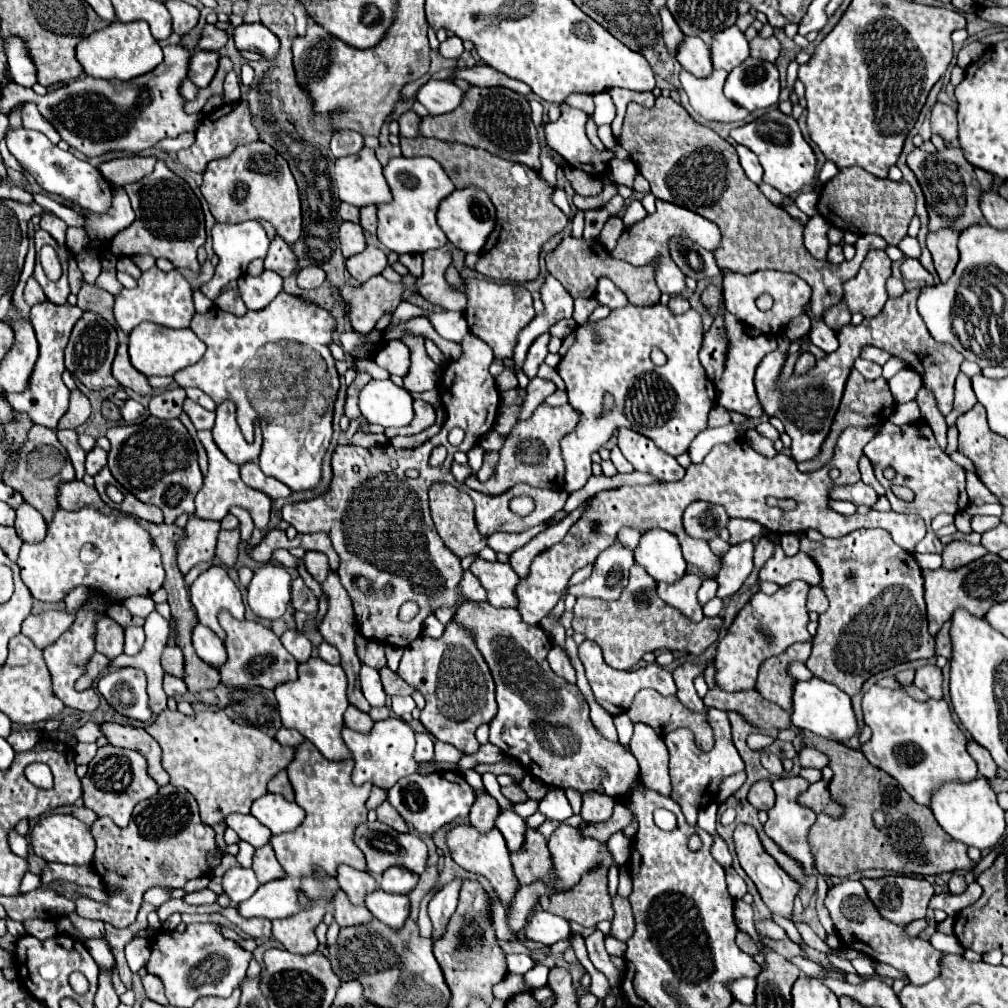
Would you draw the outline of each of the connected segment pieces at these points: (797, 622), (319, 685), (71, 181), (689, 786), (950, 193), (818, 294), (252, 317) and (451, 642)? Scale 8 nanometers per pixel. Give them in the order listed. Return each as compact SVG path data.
M796 580L780 588L772 596L756 592L750 598L750 602L736 614L726 636L718 644L718 654L714 660L714 666L716 666L714 682L720 690L738 692L738 690L754 688L756 674L764 658L782 654L794 642L812 640L812 636L806 630L806 624L810 620L806 610L806 594L808 594L808 584L802 580Z
M310 658L298 666L298 680L282 682L274 688L278 700L278 712L286 728L296 728L306 740L310 740L326 760L352 758L340 736L344 726L344 712L348 708L346 698L346 674L342 666L332 666L322 658Z
M8 126L8 132L4 136L10 154L22 164L26 172L34 176L34 180L50 194L58 194L66 200L72 200L80 208L88 208L94 212L106 212L112 200L110 184L98 174L98 168L90 166L84 160L78 160L74 154L60 150L56 144L52 144L42 132L28 130L28 128L12 128Z
M710 710L708 712L708 722L716 734L716 744L710 752L698 750L695 744L693 733L686 728L680 728L672 731L663 737L664 744L670 752L670 780L672 780L672 794L670 798L682 808L684 818L688 824L696 824L696 816L702 808L712 804L718 794L718 784L736 772L744 770L744 762L738 754L738 750L732 744L730 736L730 722L726 712L722 710Z
M914 148L908 154L908 168L916 174L916 180L924 192L926 198L926 210L928 210L928 230L936 232L942 228L952 230L966 230L972 224L984 222L984 216L980 212L980 194L984 190L992 188L992 174L986 170L980 170L972 166L960 148L944 148L942 152L928 154L920 148Z
M660 96L652 110L636 102L628 104L620 144L630 152L632 162L650 182L650 190L658 200L684 206L720 228L722 240L712 252L720 270L740 274L780 270L796 274L812 288L812 312L820 318L826 308L842 300L842 284L858 274L860 264L852 264L852 270L840 270L832 262L822 262L810 256L802 244L804 226L780 206L768 202L758 186L748 182L734 146L714 130L692 120L678 102Z
M280 292L266 308L248 310L244 316L234 316L212 306L206 314L194 314L190 328L206 344L206 354L196 366L188 366L176 372L174 382L182 388L200 388L216 404L224 400L236 400L238 422L246 440L252 438L252 422L260 422L264 436L260 468L264 470L264 474L278 478L296 492L318 486L320 464L332 436L332 412L340 386L334 358L328 350L334 334L334 318L330 316L330 312L286 292Z
M448 622L440 638L418 636L404 648L398 676L424 696L426 706L420 714L420 722L436 740L448 742L464 754L472 754L480 748L474 732L480 724L496 716L494 680L472 634L462 624Z

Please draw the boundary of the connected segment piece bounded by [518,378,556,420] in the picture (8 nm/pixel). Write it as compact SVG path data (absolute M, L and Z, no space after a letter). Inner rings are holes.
M542 378L530 380L530 384L526 386L526 400L518 412L518 420L524 420L524 416L528 418L536 410L536 406L540 406L546 400L546 396L550 396L554 390L556 386L550 380L542 380Z

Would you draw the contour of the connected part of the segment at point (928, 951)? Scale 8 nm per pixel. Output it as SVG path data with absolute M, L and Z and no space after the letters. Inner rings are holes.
M844 880L828 890L828 896L824 900L824 906L828 908L828 914L834 922L834 928L846 948L852 948L856 952L862 952L876 962L890 964L902 972L906 972L908 980L916 986L930 982L940 974L940 958L942 952L934 950L930 942L922 940L920 936L908 936L906 926L894 924L880 916L872 900L868 898L864 886L860 880Z

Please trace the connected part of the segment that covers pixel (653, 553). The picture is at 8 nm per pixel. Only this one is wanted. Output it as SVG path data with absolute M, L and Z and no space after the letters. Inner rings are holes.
M660 528L642 534L634 550L634 560L658 582L672 584L686 574L686 560L676 536Z

